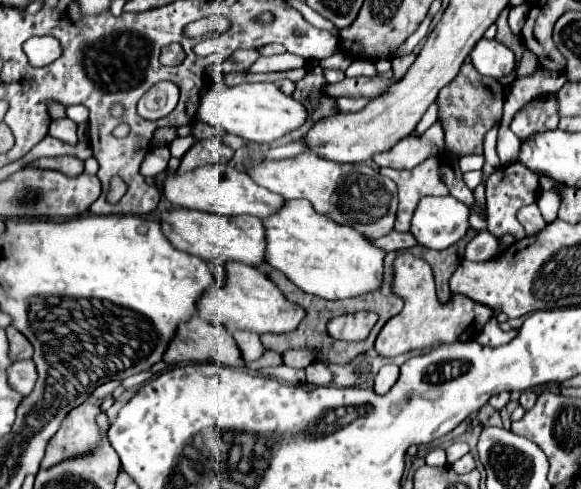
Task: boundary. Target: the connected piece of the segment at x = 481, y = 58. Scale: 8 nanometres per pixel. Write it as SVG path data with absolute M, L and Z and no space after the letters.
M480 39L470 53L470 61L480 75L494 79L500 79L514 69L514 53L496 39Z

